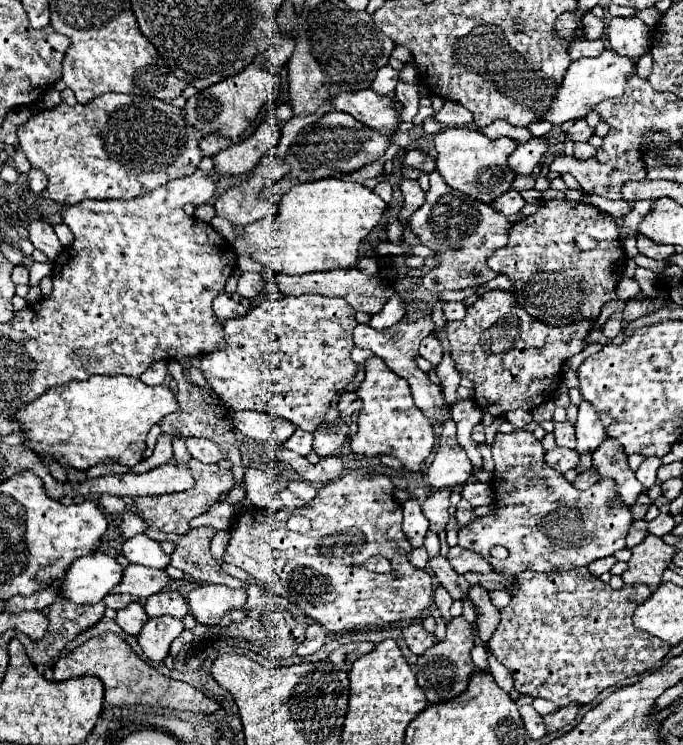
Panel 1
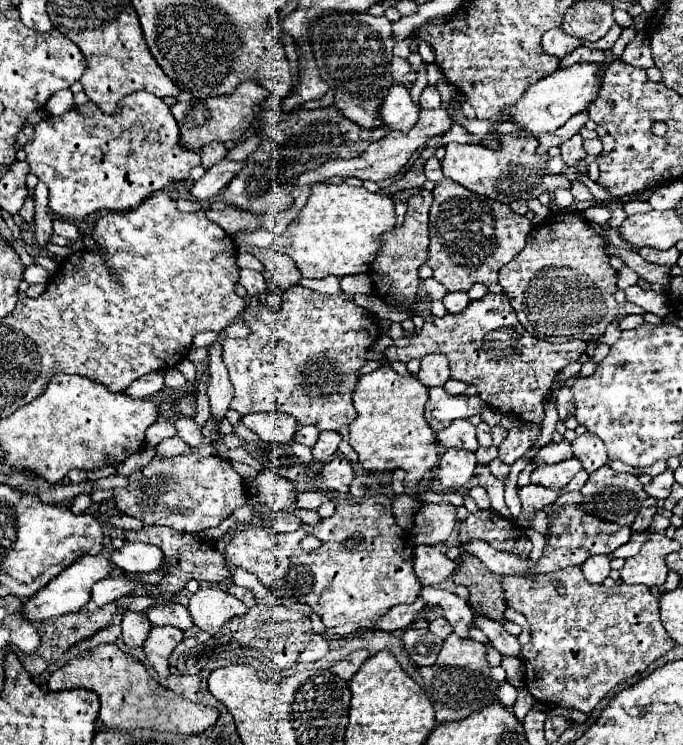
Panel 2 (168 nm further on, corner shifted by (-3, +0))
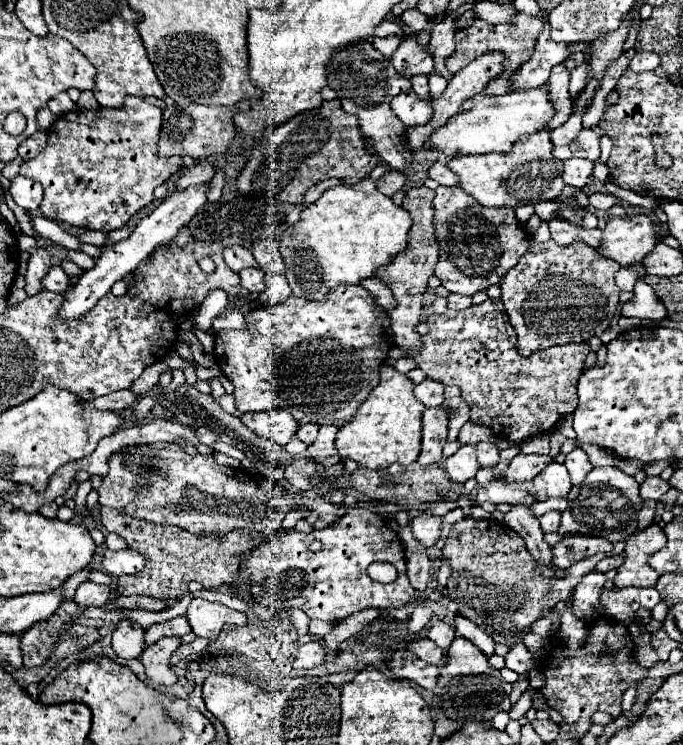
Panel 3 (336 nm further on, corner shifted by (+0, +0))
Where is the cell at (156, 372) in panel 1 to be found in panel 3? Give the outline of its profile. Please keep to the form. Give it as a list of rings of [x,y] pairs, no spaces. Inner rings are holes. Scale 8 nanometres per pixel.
[[[124,389],[124,391],[114,391],[106,397],[98,397],[94,401],[82,401],[84,407],[94,407],[94,409],[110,409],[110,411],[122,411],[126,407],[130,407],[134,401],[138,399],[138,395],[132,389]]]

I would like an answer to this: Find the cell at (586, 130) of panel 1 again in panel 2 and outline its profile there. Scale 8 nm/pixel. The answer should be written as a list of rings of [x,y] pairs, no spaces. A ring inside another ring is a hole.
[[[573,135],[569,141],[565,141],[561,145],[561,157],[567,167],[577,167],[587,157],[587,153],[583,151],[583,137]]]

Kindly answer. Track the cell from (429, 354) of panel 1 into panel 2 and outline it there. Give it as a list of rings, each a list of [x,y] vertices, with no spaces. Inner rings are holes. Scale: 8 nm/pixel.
[[[433,353],[421,359],[421,369],[417,373],[417,379],[425,387],[443,387],[449,379],[449,363],[445,355]]]

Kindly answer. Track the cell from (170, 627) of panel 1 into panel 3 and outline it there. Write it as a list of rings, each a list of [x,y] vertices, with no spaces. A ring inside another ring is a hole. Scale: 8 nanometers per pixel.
[[[162,637],[160,641],[156,641],[154,645],[148,645],[142,655],[140,661],[144,663],[146,675],[150,681],[160,683],[160,685],[174,685],[176,683],[176,675],[170,669],[170,655],[180,647],[180,637]]]

